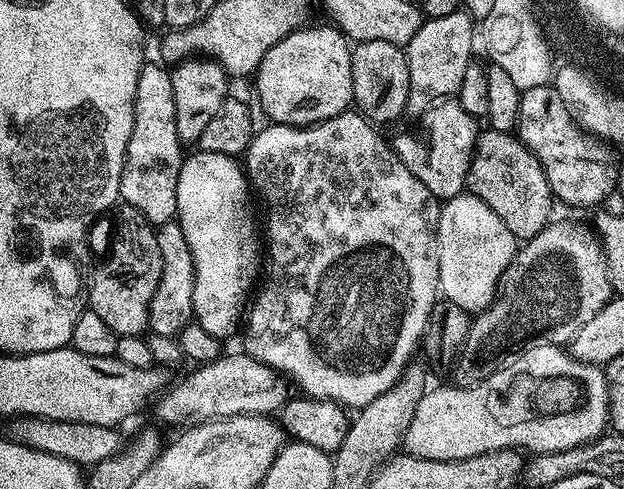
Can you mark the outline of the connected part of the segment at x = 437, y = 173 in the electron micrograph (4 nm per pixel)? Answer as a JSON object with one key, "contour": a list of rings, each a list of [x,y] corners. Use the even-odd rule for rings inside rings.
{"contour":[[[450,97],[430,107],[423,116],[423,122],[425,135],[429,138],[429,152],[422,163],[420,153],[413,151],[413,139],[409,135],[393,139],[393,150],[405,162],[407,169],[411,169],[411,173],[415,173],[415,177],[419,177],[419,181],[423,181],[423,185],[427,185],[427,189],[431,189],[431,193],[436,195],[438,200],[444,201],[462,194],[466,190],[465,178],[469,172],[473,146],[477,144],[478,120],[473,119],[463,109],[463,105],[457,103],[456,98]]]}

